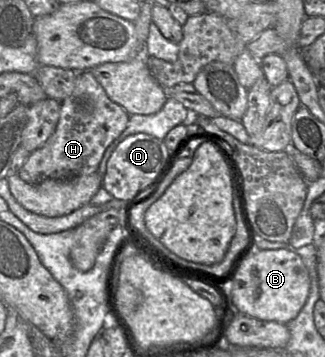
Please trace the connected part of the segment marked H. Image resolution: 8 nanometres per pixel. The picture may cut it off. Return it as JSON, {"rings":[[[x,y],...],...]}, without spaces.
{"rings":[[[91,71],[77,72],[75,87],[70,96],[60,102],[60,117],[54,133],[45,144],[31,152],[19,171],[20,178],[30,184],[38,184],[47,179],[65,180],[97,171],[107,147],[125,130],[130,115],[113,102]]]}

